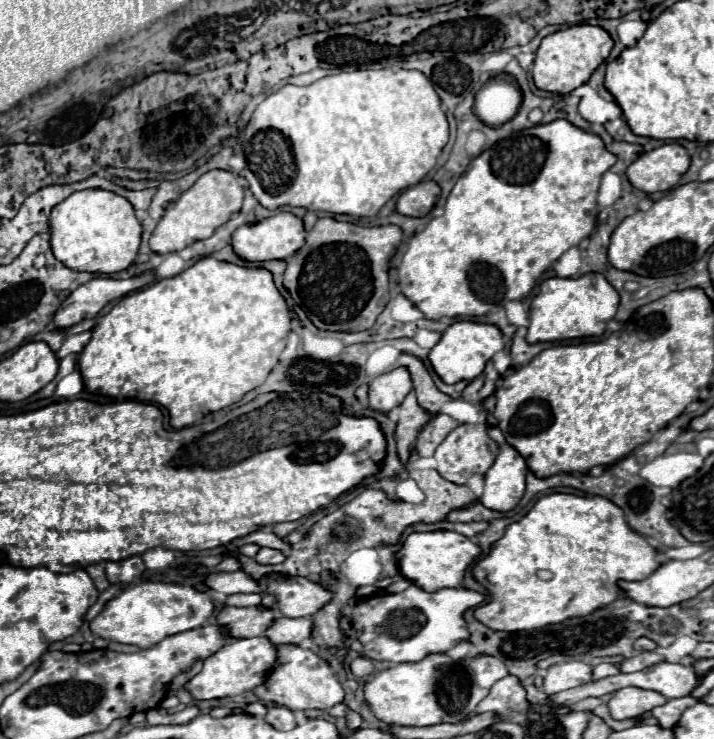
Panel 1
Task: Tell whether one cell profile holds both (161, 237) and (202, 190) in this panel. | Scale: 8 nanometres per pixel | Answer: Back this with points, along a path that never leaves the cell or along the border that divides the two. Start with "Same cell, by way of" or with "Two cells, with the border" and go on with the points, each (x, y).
Same cell, by way of (184, 216)

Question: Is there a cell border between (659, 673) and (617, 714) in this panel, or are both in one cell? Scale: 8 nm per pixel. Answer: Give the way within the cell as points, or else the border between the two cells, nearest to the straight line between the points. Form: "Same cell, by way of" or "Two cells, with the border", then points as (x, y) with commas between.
Two cells, with the border (610, 696), (622, 688), (635, 686), (644, 690), (655, 690), (667, 699)

